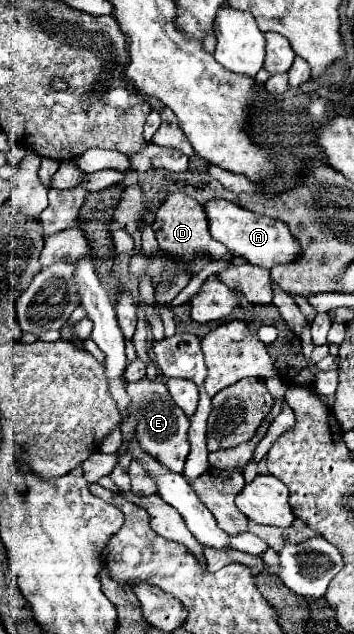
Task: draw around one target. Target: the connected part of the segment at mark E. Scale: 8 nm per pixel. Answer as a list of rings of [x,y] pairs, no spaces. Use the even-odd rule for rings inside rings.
[[[143,378],[141,382],[127,384],[127,394],[133,400],[131,410],[133,410],[133,418],[137,420],[137,434],[139,434],[141,446],[147,452],[151,452],[169,470],[183,472],[185,458],[189,454],[189,442],[187,442],[189,420],[179,410],[179,406],[175,406],[175,402],[171,400],[171,394],[169,394],[167,386],[161,380],[151,382],[151,380]]]

